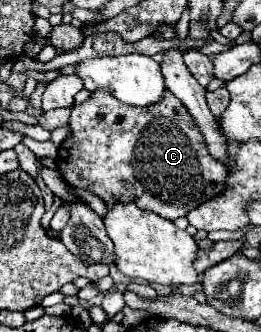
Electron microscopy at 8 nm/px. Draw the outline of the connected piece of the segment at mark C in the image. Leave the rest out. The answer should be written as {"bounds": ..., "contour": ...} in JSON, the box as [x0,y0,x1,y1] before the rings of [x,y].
{"bounds":[56,91,226,221],"contour":[[[94,91],[86,103],[74,105],[68,125],[72,127],[72,135],[58,147],[56,167],[68,185],[98,195],[108,209],[118,203],[136,203],[144,211],[152,211],[174,221],[226,191],[226,165],[210,159],[194,119],[190,119],[182,101],[170,91],[166,91],[166,99],[162,99],[162,103],[154,103],[150,107],[126,107],[124,103],[118,103],[110,91]]]}

